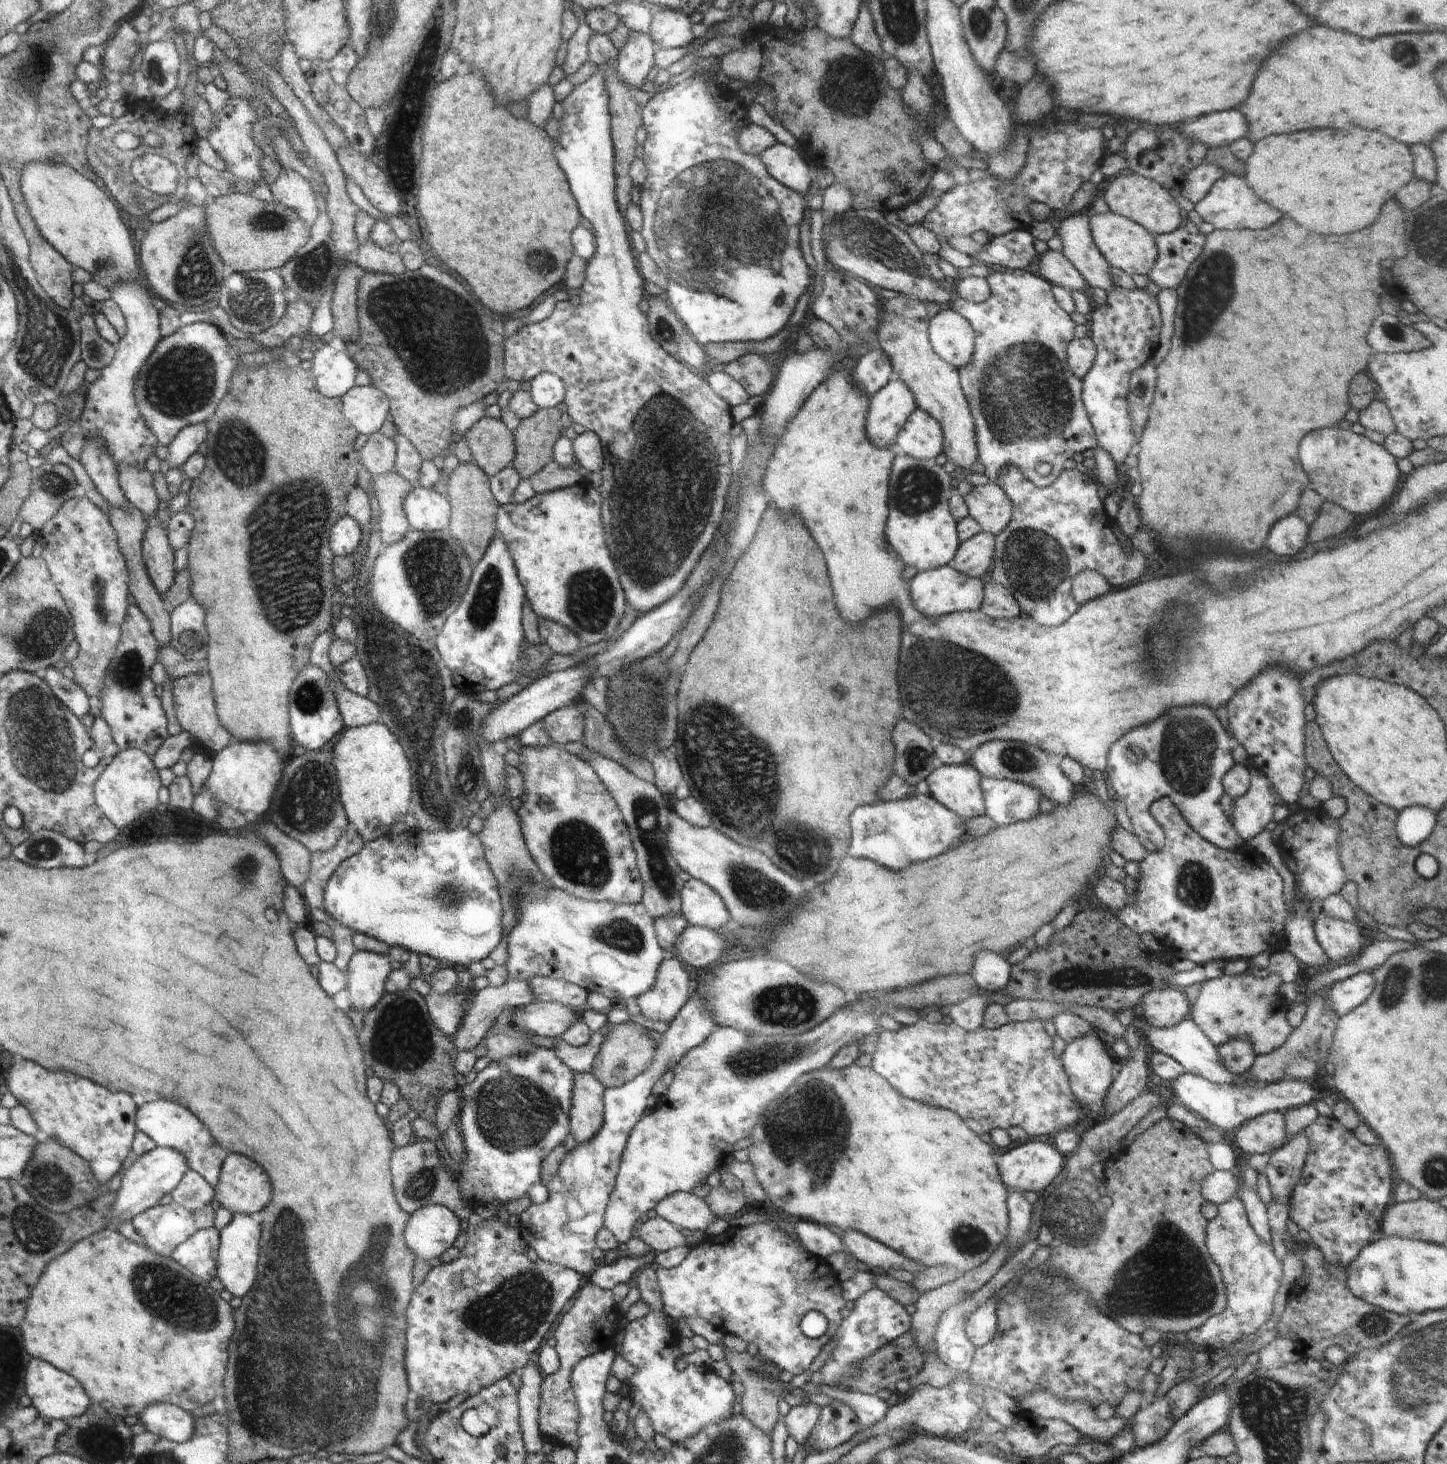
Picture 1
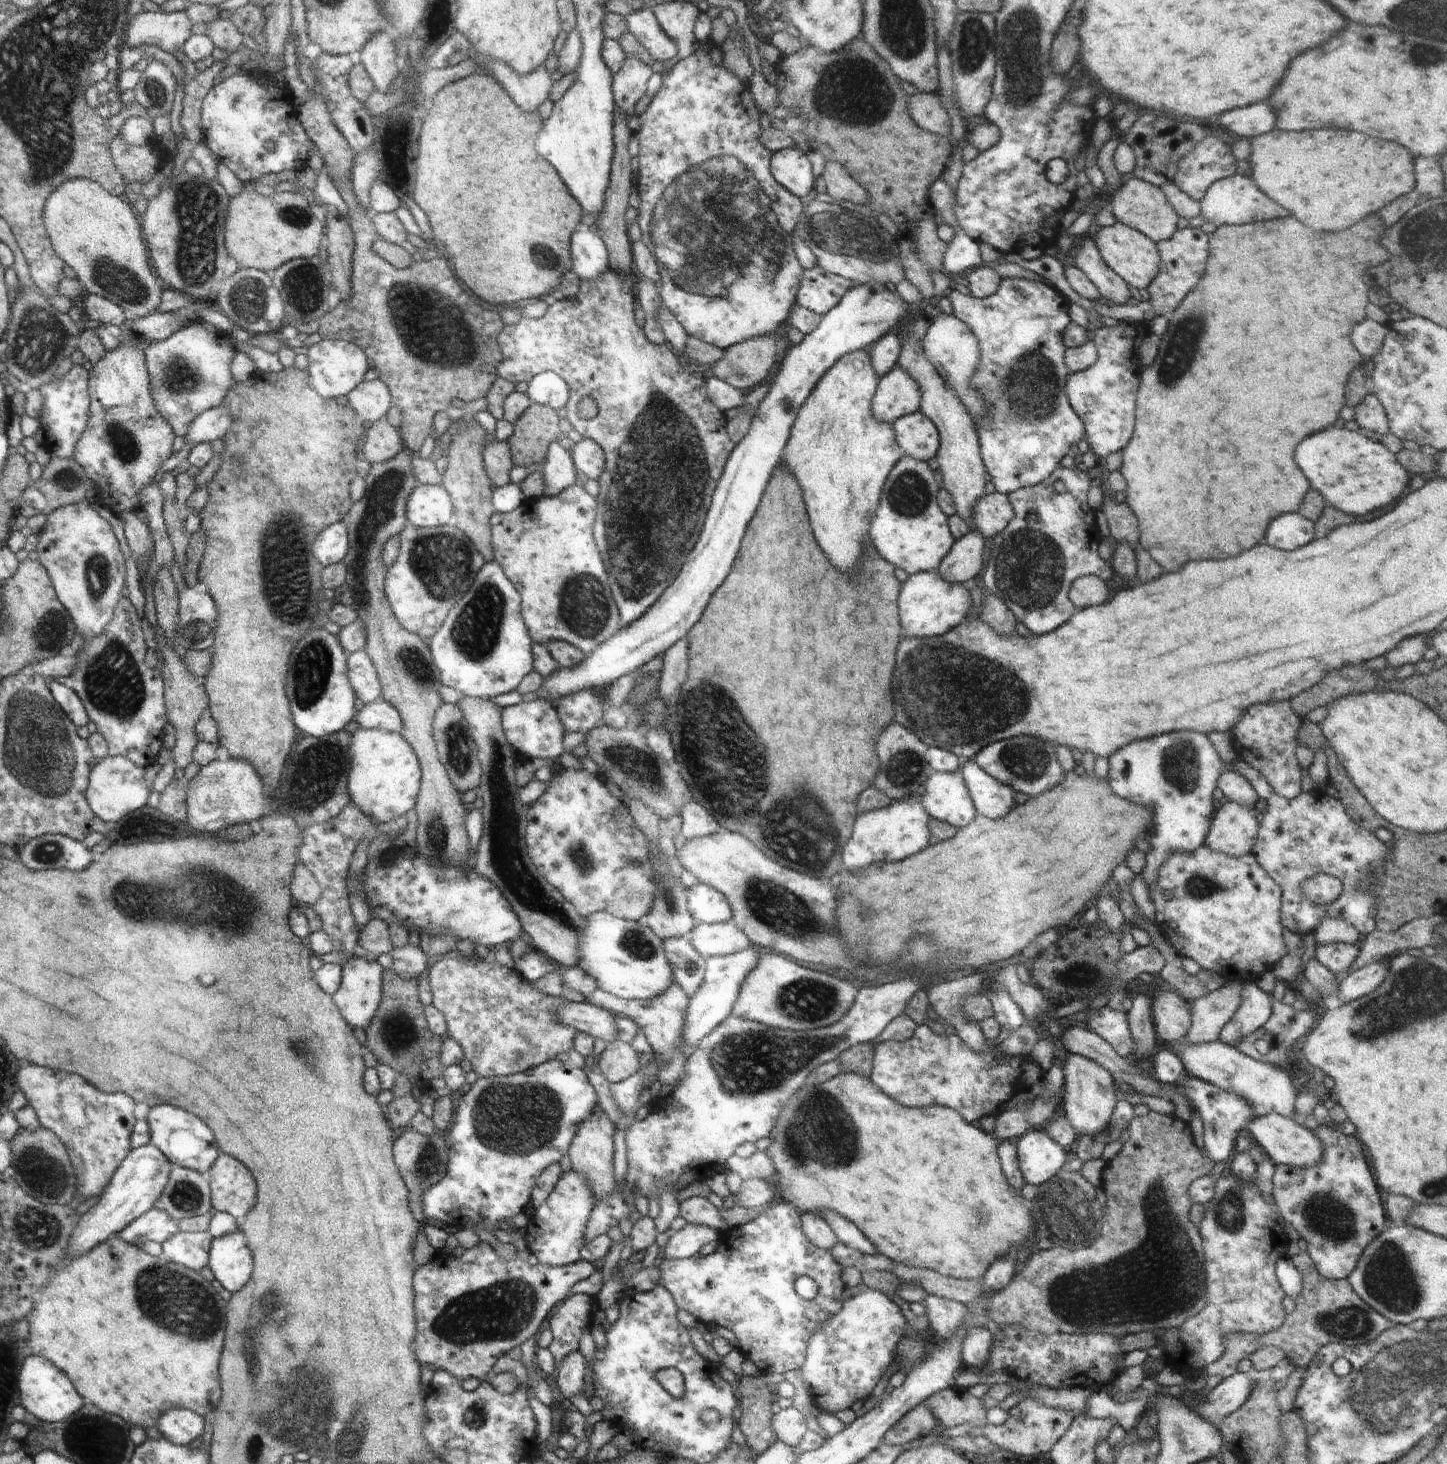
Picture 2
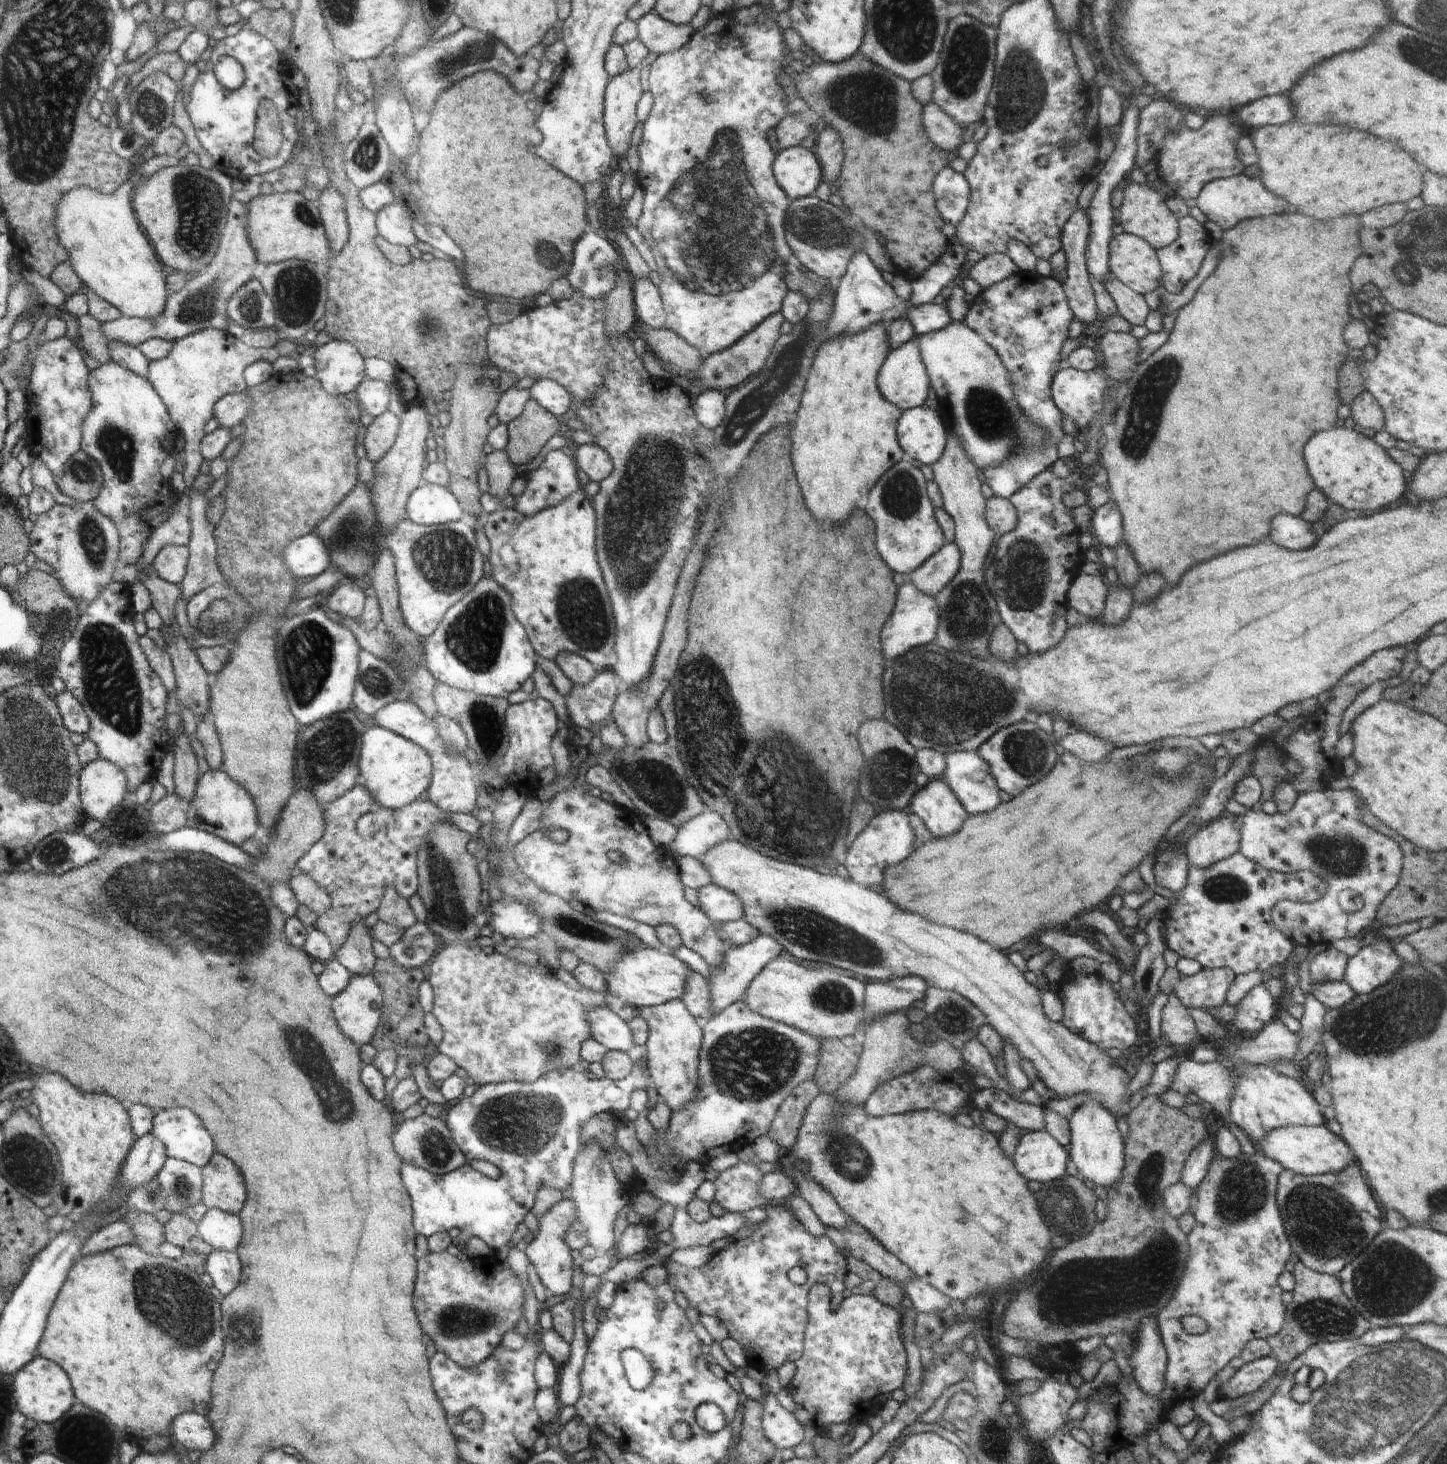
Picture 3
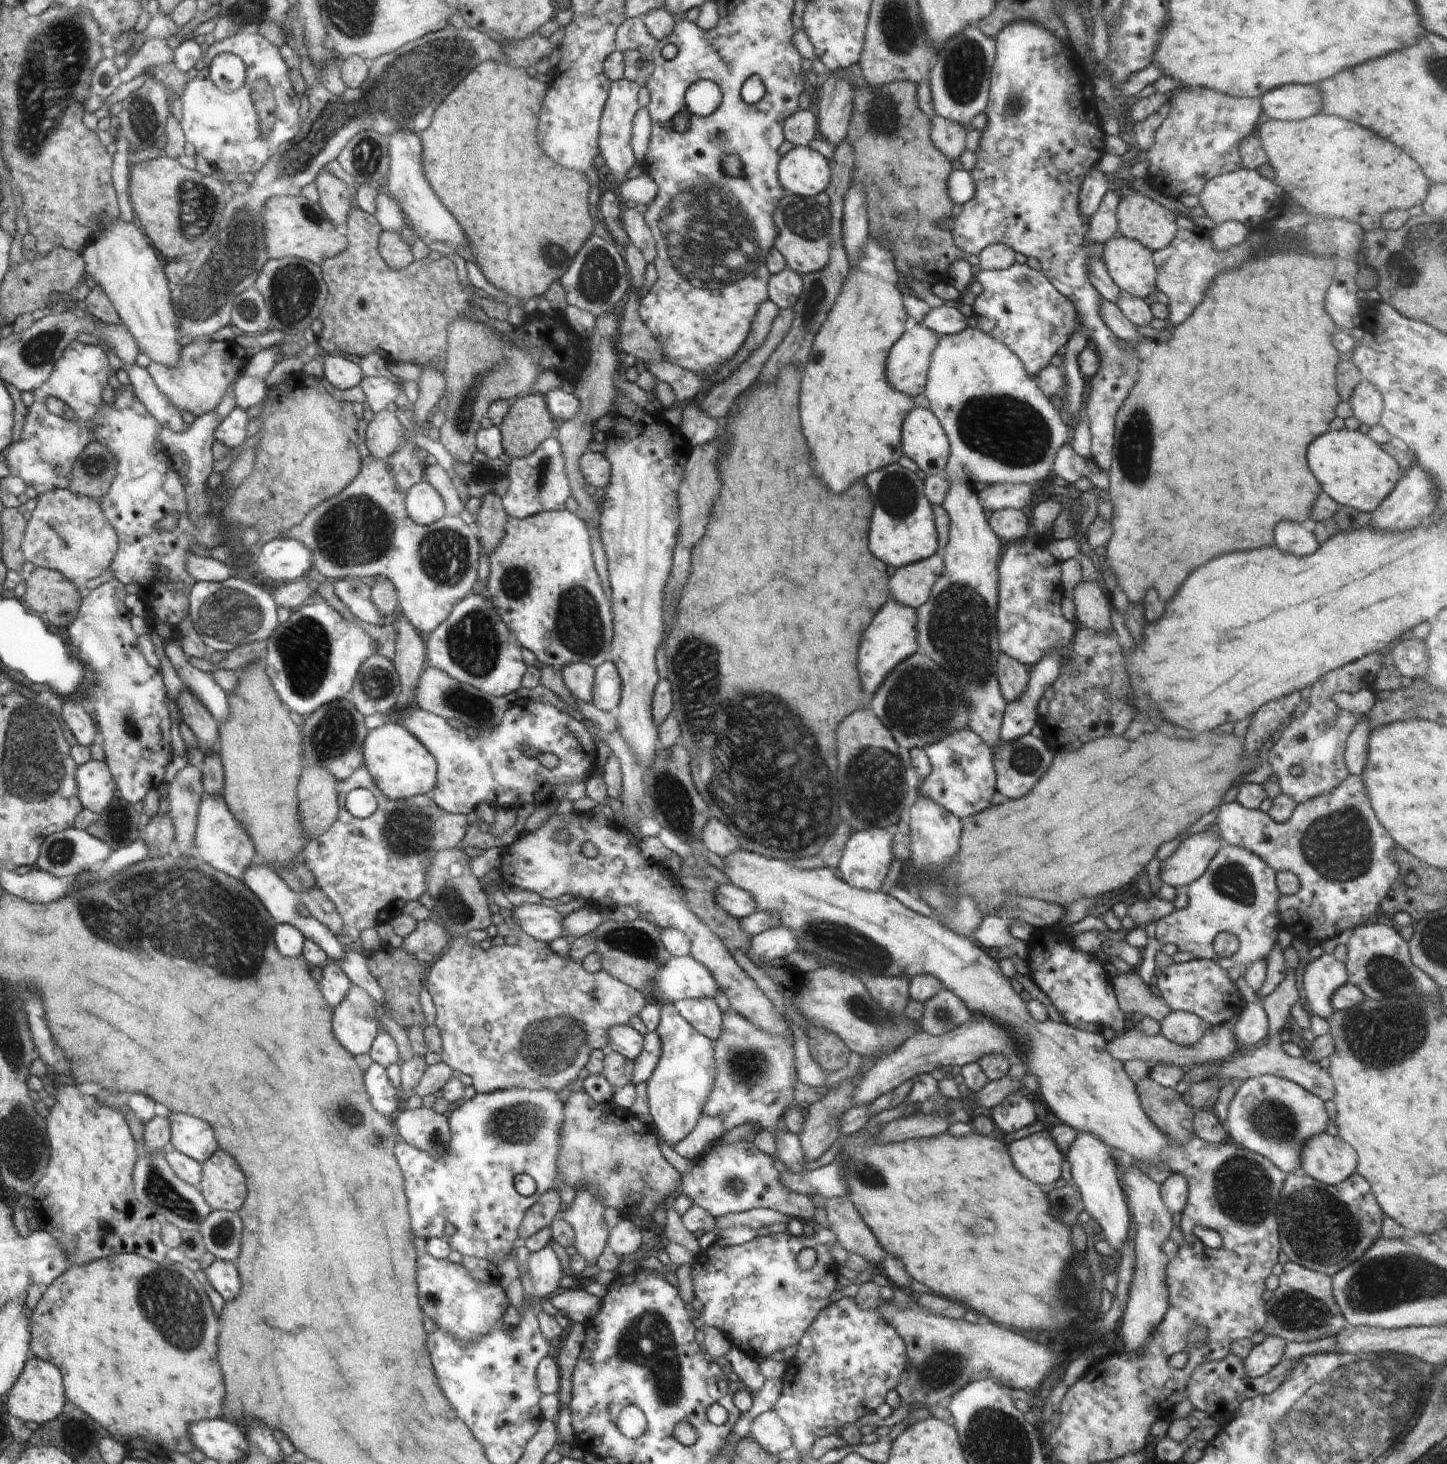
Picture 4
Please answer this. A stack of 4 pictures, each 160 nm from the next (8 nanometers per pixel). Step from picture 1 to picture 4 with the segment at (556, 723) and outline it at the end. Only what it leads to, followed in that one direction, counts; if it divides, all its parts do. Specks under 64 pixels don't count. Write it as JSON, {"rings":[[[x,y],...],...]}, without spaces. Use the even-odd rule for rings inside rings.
{"rings":[[[610,660],[594,669],[594,697],[592,704],[604,712],[615,712],[621,699],[621,678]]]}

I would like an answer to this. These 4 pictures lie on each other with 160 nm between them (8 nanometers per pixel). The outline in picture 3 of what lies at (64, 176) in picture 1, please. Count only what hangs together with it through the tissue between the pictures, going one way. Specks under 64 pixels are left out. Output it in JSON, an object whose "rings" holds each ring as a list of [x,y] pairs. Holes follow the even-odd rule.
{"rings":[[[125,183],[116,193],[104,196],[102,191],[87,186],[76,187],[72,194],[64,194],[58,204],[55,216],[55,229],[59,234],[59,242],[69,252],[69,262],[78,278],[94,291],[100,298],[107,299],[112,306],[117,307],[123,315],[138,318],[154,318],[166,308],[167,282],[164,282],[164,272],[160,268],[158,258],[154,256],[146,236],[142,234],[132,206],[130,192],[134,192],[135,183]]]}

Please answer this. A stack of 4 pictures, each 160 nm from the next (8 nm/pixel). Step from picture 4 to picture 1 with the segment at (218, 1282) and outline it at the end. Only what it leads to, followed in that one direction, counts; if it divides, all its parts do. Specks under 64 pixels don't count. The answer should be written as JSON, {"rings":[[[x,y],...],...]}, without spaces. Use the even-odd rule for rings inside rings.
{"rings":[[[236,1213],[232,1220],[220,1231],[220,1243],[217,1254],[217,1277],[224,1285],[224,1290],[232,1296],[242,1298],[250,1292],[256,1282],[258,1272],[258,1242],[260,1242],[260,1222],[252,1215]]]}

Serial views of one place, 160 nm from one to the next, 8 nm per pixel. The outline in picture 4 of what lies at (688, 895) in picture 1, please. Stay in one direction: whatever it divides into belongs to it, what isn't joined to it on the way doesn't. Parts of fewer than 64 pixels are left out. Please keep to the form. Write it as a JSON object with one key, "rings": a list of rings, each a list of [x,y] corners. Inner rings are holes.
{"rings":[[[730,882],[716,887],[715,899],[718,906],[740,920],[756,912],[755,898],[747,890],[742,890]]]}

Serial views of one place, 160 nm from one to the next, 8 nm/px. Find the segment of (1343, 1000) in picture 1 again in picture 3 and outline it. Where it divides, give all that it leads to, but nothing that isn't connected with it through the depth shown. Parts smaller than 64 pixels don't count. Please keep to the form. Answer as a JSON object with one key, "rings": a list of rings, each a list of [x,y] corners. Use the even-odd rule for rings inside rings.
{"rings":[[[1364,938],[1361,950],[1347,962],[1344,981],[1356,995],[1368,994],[1390,981],[1403,964],[1388,940]]]}

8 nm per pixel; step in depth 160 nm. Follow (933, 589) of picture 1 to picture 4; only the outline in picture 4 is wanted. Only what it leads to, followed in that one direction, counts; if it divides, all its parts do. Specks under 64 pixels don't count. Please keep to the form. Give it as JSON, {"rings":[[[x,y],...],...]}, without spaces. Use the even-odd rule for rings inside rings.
{"rings":[[[889,598],[882,610],[876,614],[868,630],[864,632],[860,652],[858,652],[858,670],[864,682],[864,688],[871,697],[875,690],[883,683],[886,675],[905,658],[917,652],[917,624],[916,609],[903,605],[896,599]]]}

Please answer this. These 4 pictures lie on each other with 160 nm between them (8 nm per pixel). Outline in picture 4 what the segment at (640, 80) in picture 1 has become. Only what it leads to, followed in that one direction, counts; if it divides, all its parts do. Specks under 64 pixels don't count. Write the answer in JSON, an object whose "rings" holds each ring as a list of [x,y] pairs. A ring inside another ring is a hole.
{"rings":[[[627,78],[611,81],[606,108],[603,110],[599,146],[605,162],[606,180],[612,182],[615,187],[627,179],[626,173],[636,162],[630,143],[633,120],[640,108],[640,105],[638,105],[638,90],[641,83],[641,81],[631,81]]]}

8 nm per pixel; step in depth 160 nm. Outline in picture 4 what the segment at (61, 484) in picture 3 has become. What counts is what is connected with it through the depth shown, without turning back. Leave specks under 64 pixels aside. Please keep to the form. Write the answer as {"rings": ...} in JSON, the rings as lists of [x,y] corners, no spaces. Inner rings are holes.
{"rings":[[[92,441],[79,454],[68,489],[73,493],[100,499],[110,492],[117,469],[117,456],[100,441]]]}

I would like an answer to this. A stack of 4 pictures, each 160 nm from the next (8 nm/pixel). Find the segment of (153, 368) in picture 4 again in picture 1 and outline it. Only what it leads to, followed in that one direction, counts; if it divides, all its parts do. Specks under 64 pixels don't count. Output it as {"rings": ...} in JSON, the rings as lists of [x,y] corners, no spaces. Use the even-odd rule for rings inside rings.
{"rings":[[[185,320],[176,333],[162,337],[154,352],[144,361],[135,382],[136,402],[147,421],[147,426],[162,446],[170,445],[187,426],[208,422],[218,408],[219,402],[227,396],[231,378],[240,366],[239,352],[232,348],[228,339],[210,322]]]}

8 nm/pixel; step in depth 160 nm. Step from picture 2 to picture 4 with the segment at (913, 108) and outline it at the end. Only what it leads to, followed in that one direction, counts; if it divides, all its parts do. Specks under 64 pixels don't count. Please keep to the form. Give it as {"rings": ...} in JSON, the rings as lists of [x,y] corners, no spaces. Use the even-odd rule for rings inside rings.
{"rings":[[[934,115],[931,122],[930,140],[934,146],[955,164],[966,149],[968,126],[963,126],[953,120]]]}

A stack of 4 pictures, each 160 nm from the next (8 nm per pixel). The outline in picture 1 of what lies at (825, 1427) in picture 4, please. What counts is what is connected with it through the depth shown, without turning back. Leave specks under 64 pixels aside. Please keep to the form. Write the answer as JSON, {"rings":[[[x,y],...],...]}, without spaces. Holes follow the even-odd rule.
{"rings":[[[874,1287],[859,1296],[851,1303],[851,1312],[843,1318],[840,1328],[837,1330],[837,1345],[831,1358],[821,1368],[822,1384],[826,1386],[841,1385],[841,1382],[849,1377],[849,1368],[861,1358],[868,1356],[875,1350],[892,1342],[895,1338],[908,1333],[911,1325],[911,1314],[889,1294],[881,1288]]]}

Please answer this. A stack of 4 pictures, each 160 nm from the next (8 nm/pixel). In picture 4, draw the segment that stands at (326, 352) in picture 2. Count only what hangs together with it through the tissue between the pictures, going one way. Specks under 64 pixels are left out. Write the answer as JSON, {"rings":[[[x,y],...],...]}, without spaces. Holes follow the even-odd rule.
{"rings":[[[321,353],[324,377],[338,390],[348,390],[359,385],[364,378],[358,364],[346,359],[340,353]]]}

